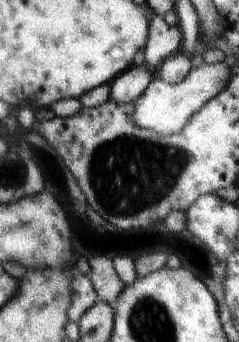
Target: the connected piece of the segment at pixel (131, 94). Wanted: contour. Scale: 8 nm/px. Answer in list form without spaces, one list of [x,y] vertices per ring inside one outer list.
[[[147,65],[132,66],[123,71],[111,84],[110,100],[116,103],[137,101],[156,76],[157,67],[151,70]]]

